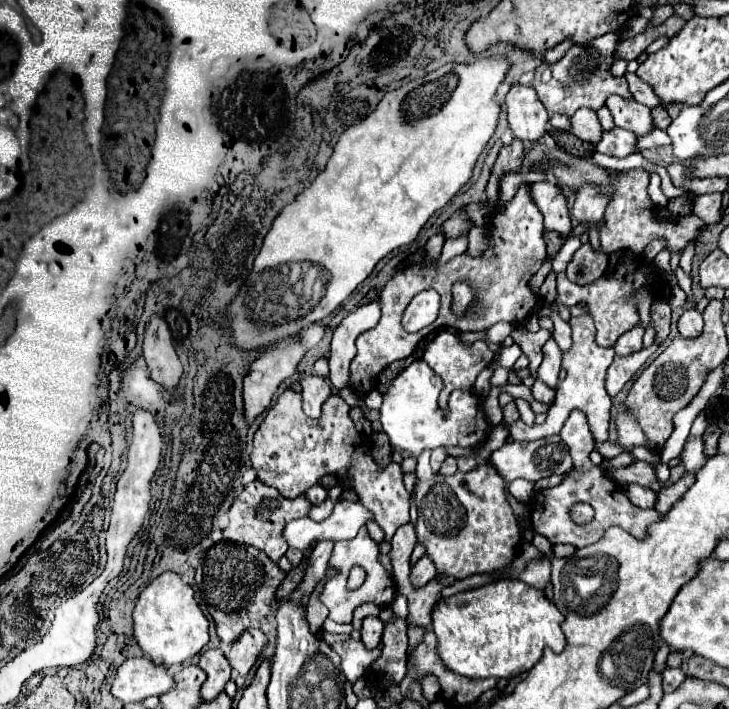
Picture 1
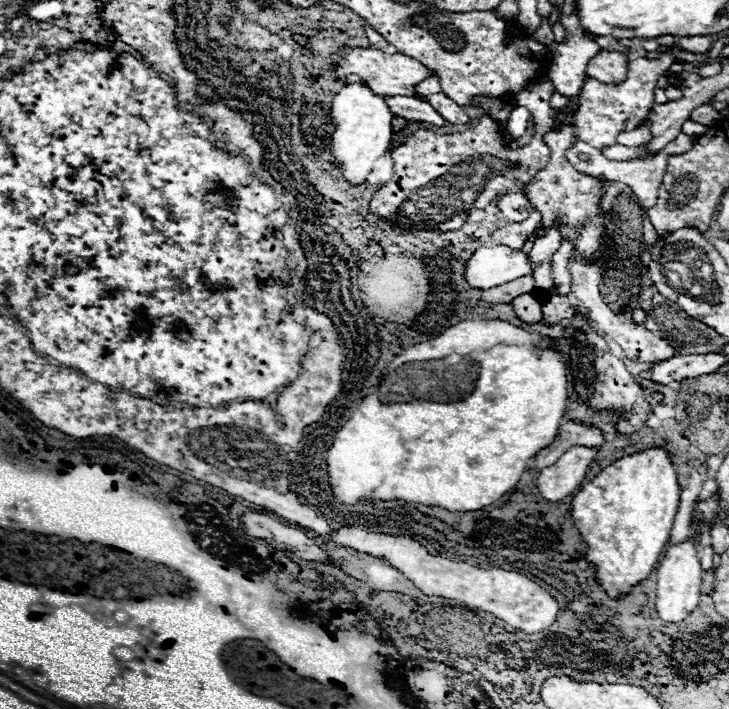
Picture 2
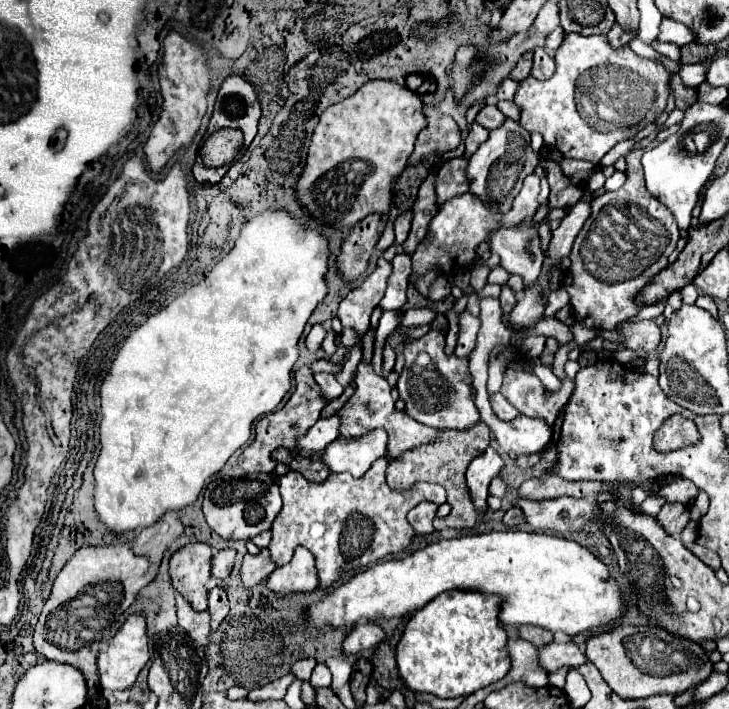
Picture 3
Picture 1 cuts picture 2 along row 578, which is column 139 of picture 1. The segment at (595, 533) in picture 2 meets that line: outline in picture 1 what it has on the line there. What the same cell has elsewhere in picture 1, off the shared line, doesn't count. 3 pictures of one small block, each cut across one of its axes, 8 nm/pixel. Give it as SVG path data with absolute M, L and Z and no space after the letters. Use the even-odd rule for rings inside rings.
M174 572L160 574L142 590L134 608L134 636L146 656L166 666L194 658L210 640L208 620L194 598L194 590Z

